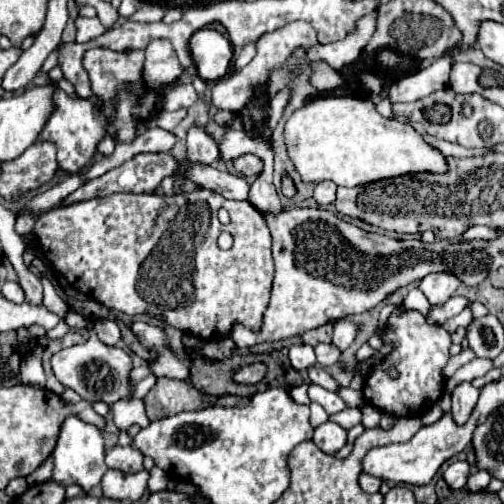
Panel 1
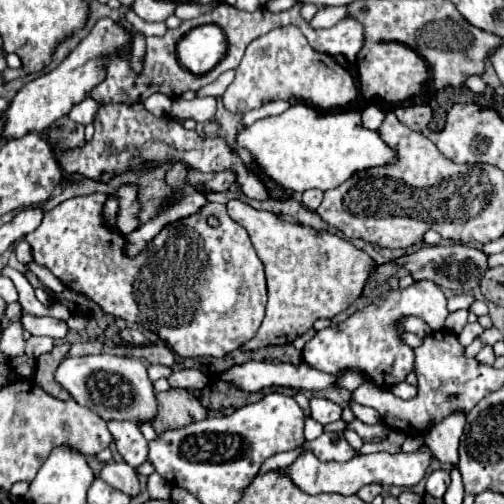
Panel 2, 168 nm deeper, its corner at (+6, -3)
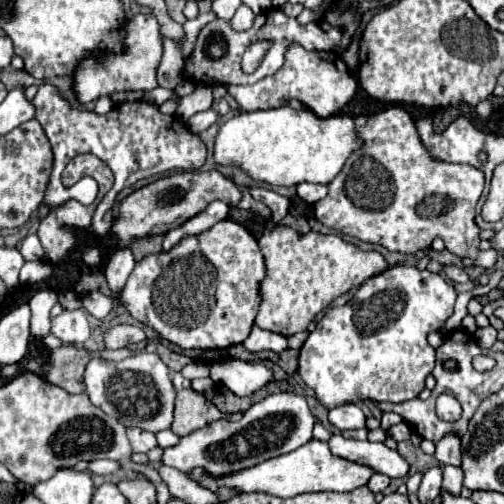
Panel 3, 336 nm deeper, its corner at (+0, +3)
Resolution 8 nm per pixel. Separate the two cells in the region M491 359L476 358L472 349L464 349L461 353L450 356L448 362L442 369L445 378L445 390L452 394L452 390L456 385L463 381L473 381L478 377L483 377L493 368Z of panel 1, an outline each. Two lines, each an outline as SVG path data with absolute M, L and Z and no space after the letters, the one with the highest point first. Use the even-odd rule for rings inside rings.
M469 348L464 349L461 351L461 353L458 353L453 357L450 356L448 358L448 362L446 362L446 365L442 369L442 374L445 380L451 379L451 377L453 377L454 373L456 373L460 367L468 364L469 361L474 360L474 358L476 358L476 355L473 353L472 349Z
M474 358L474 360L469 361L468 364L460 367L456 373L454 373L451 379L445 380L445 390L448 390L452 394L452 390L456 385L463 383L463 381L473 381L478 377L483 377L488 371L493 368L493 361L491 359L485 358Z

